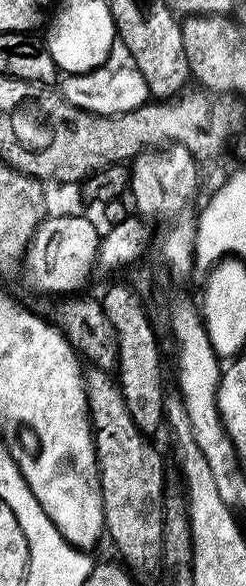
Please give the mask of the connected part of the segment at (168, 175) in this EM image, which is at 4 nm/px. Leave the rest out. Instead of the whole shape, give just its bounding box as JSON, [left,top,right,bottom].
[128,142,198,218]

